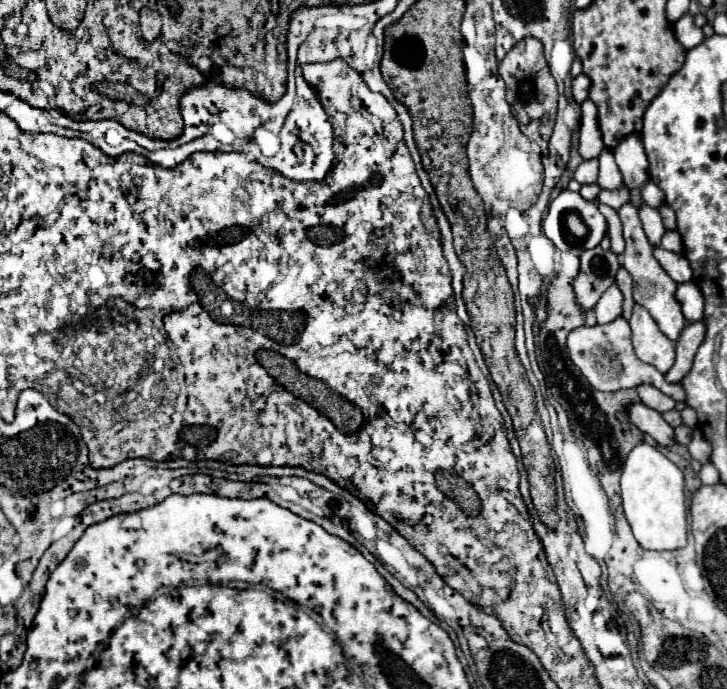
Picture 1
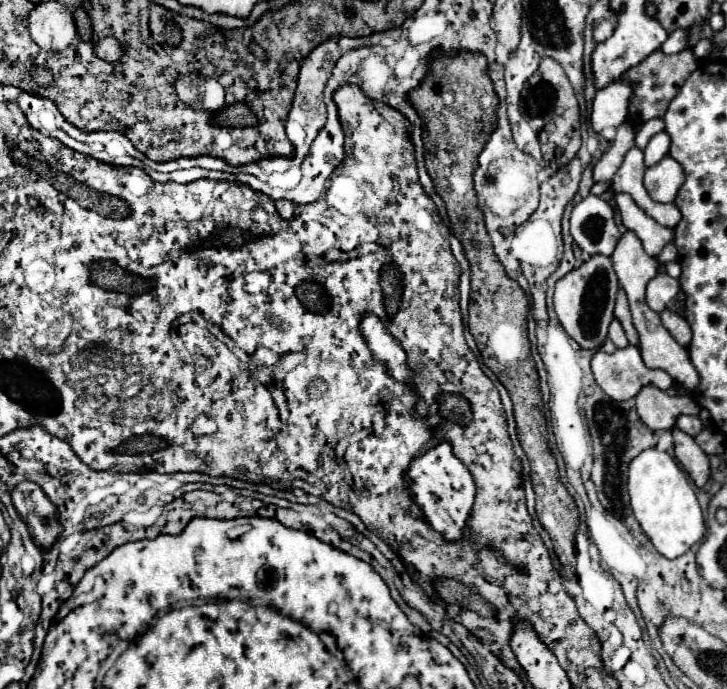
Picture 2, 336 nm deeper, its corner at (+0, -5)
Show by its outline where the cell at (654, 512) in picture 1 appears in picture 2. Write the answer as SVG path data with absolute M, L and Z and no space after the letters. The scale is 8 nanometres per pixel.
M658 449L642 451L630 463L628 493L638 523L642 525L644 533L650 537L658 553L662 553L664 557L676 559L704 537L706 525L691 481L668 453L662 453Z

